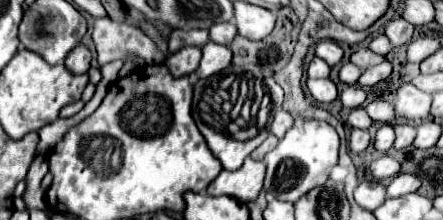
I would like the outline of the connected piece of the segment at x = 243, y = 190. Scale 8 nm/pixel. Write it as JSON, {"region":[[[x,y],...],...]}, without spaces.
{"region":[[[251,157],[245,159],[243,167],[237,171],[221,171],[219,177],[209,185],[209,195],[227,195],[243,203],[255,201],[265,179],[265,163]]]}

